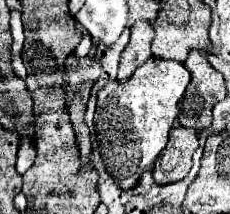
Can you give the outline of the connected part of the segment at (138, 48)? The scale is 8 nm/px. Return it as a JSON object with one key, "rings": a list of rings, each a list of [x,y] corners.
{"rings":[[[137,21],[131,27],[131,41],[121,53],[121,65],[119,65],[121,81],[129,79],[131,73],[137,69],[137,65],[143,65],[153,55],[151,41],[153,41],[153,27],[149,25],[149,21]]]}

